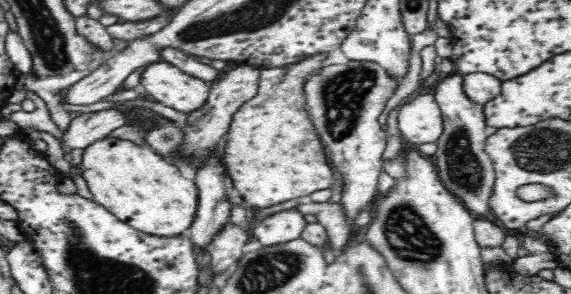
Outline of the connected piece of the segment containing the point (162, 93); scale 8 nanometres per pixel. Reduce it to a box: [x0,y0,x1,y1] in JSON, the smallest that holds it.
[140,62,210,114]

